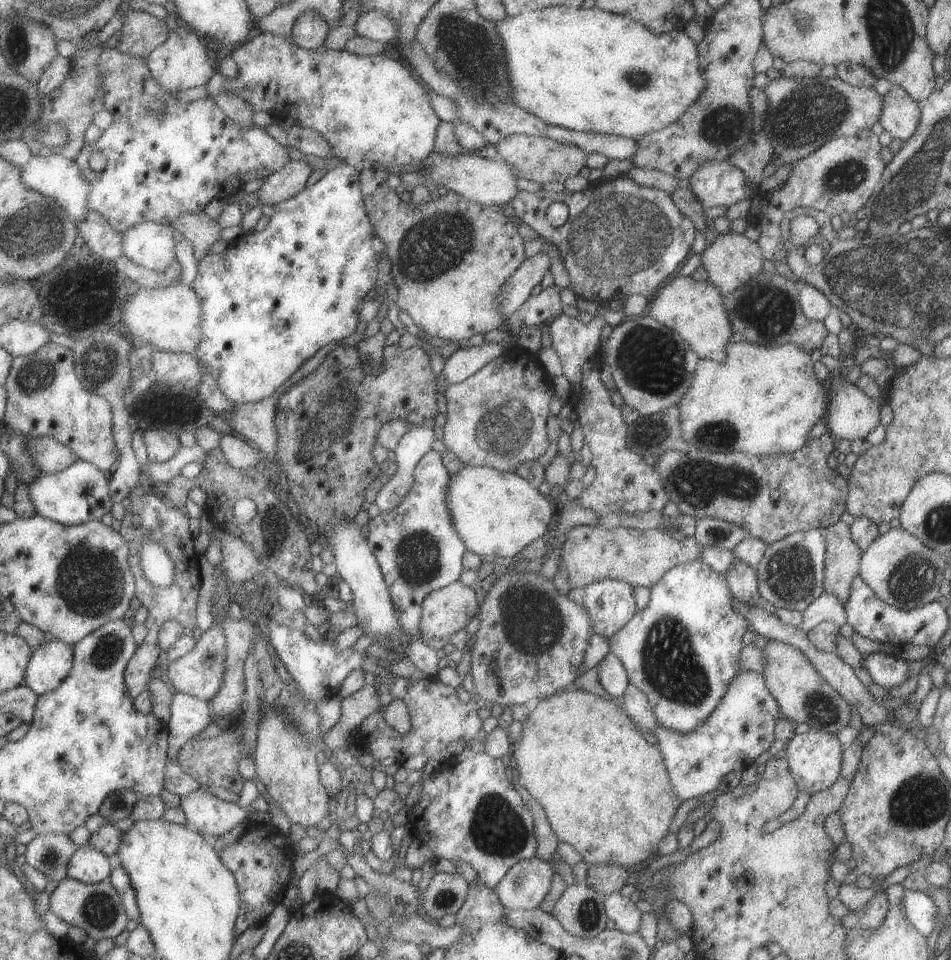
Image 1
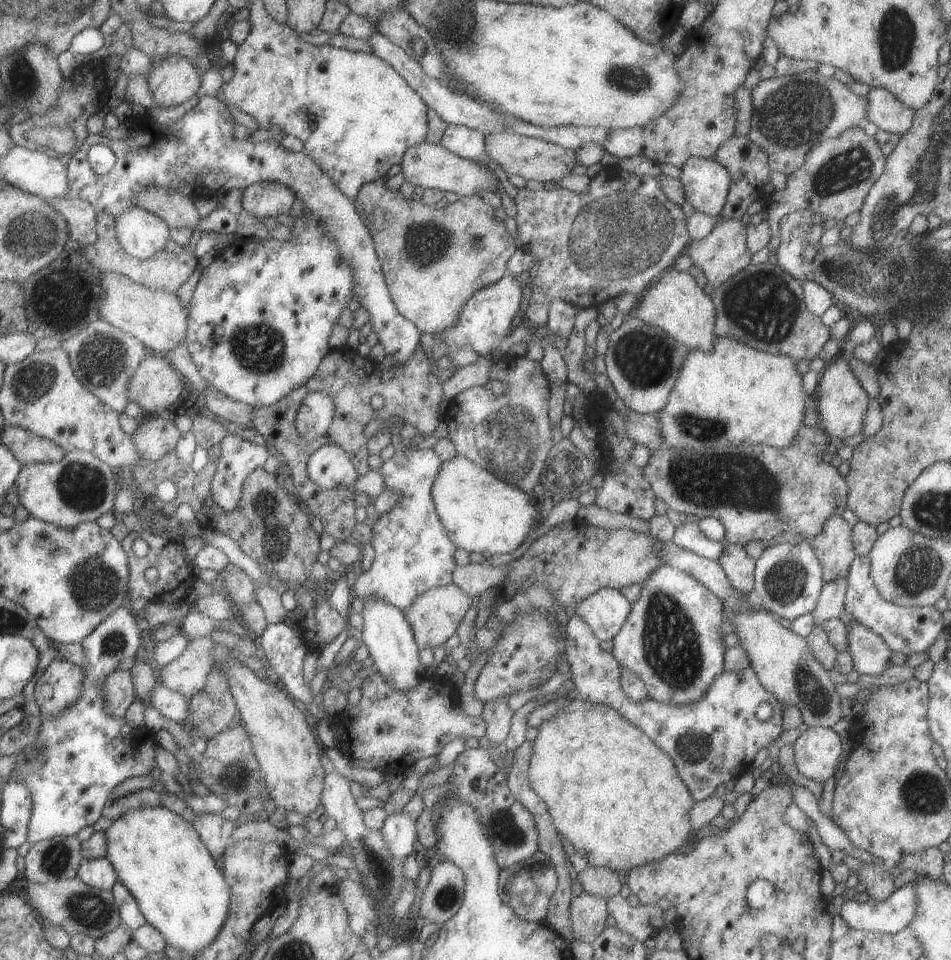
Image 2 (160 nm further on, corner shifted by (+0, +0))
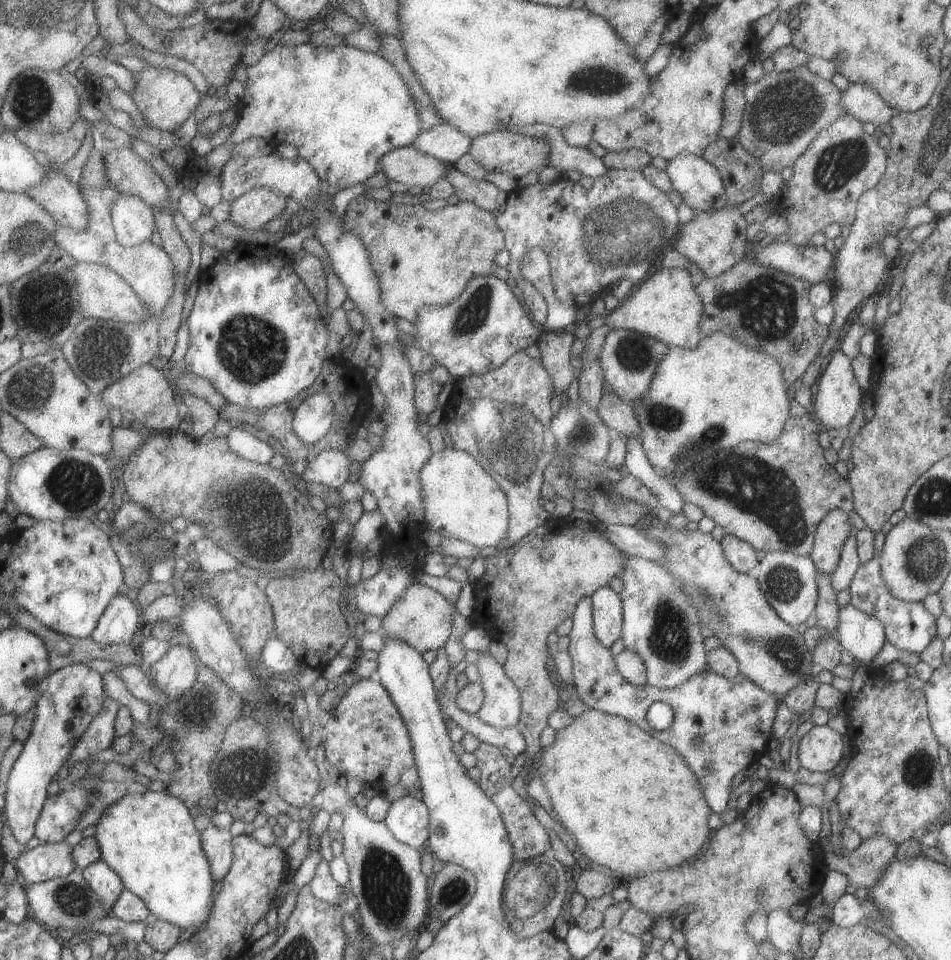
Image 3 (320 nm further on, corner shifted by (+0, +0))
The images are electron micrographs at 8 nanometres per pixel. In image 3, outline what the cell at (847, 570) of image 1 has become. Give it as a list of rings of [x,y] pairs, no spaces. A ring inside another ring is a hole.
[[[838,508],[831,509],[817,523],[809,556],[817,571],[831,574],[835,570],[850,526],[848,513]]]

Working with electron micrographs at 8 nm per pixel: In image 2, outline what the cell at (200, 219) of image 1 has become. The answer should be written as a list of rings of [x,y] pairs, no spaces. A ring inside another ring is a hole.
[[[149,187],[141,191],[140,195],[136,196],[136,205],[138,207],[143,207],[154,212],[157,216],[165,220],[170,228],[187,228],[191,231],[199,229],[199,226],[201,226],[200,220],[202,219],[201,216],[199,216],[197,206],[195,206],[193,202],[193,198],[165,187]]]

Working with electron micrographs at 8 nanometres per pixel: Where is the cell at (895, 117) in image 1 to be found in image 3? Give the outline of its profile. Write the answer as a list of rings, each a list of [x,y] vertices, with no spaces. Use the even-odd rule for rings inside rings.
[[[851,83],[840,92],[840,107],[861,124],[871,122],[876,127],[888,120],[898,110],[890,107],[878,92],[861,83]]]

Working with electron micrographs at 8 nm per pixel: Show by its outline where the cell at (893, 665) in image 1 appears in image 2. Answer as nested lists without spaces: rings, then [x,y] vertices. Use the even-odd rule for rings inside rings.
[[[853,620],[846,629],[847,651],[852,658],[852,668],[859,675],[867,674],[871,678],[889,667],[887,661],[892,652],[879,635]]]

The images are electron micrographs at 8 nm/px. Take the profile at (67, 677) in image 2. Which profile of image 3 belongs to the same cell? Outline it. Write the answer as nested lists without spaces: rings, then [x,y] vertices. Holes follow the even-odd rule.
[[[85,663],[67,665],[50,674],[36,702],[33,729],[9,774],[5,794],[7,806],[1,811],[14,838],[23,849],[36,837],[36,826],[47,800],[47,788],[68,762],[81,737],[89,730],[108,698],[103,674]]]

